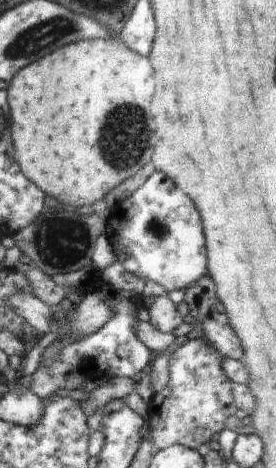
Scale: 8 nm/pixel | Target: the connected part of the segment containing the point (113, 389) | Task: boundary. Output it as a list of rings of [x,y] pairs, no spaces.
[[[113,376],[108,382],[92,390],[89,397],[80,402],[81,409],[85,415],[89,415],[89,411],[93,411],[95,407],[101,409],[109,401],[127,397],[134,392],[134,386],[135,382],[131,378]]]

